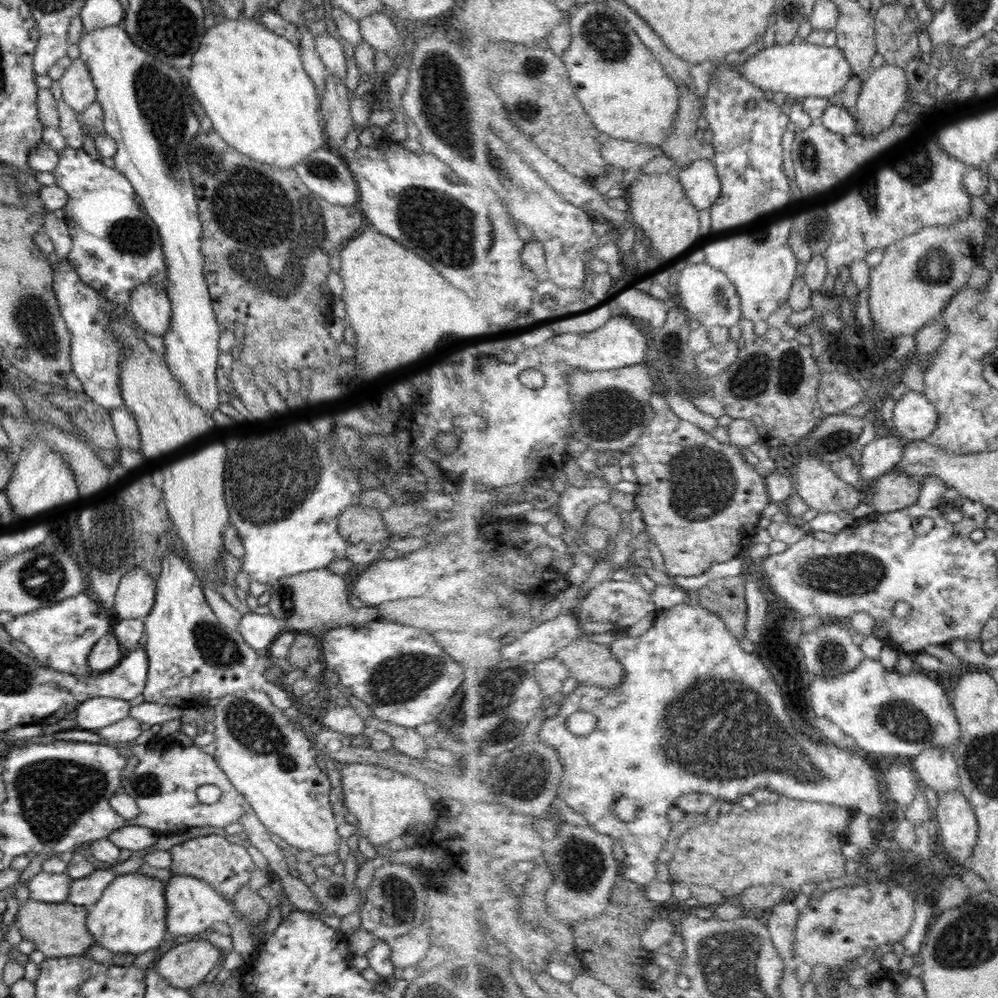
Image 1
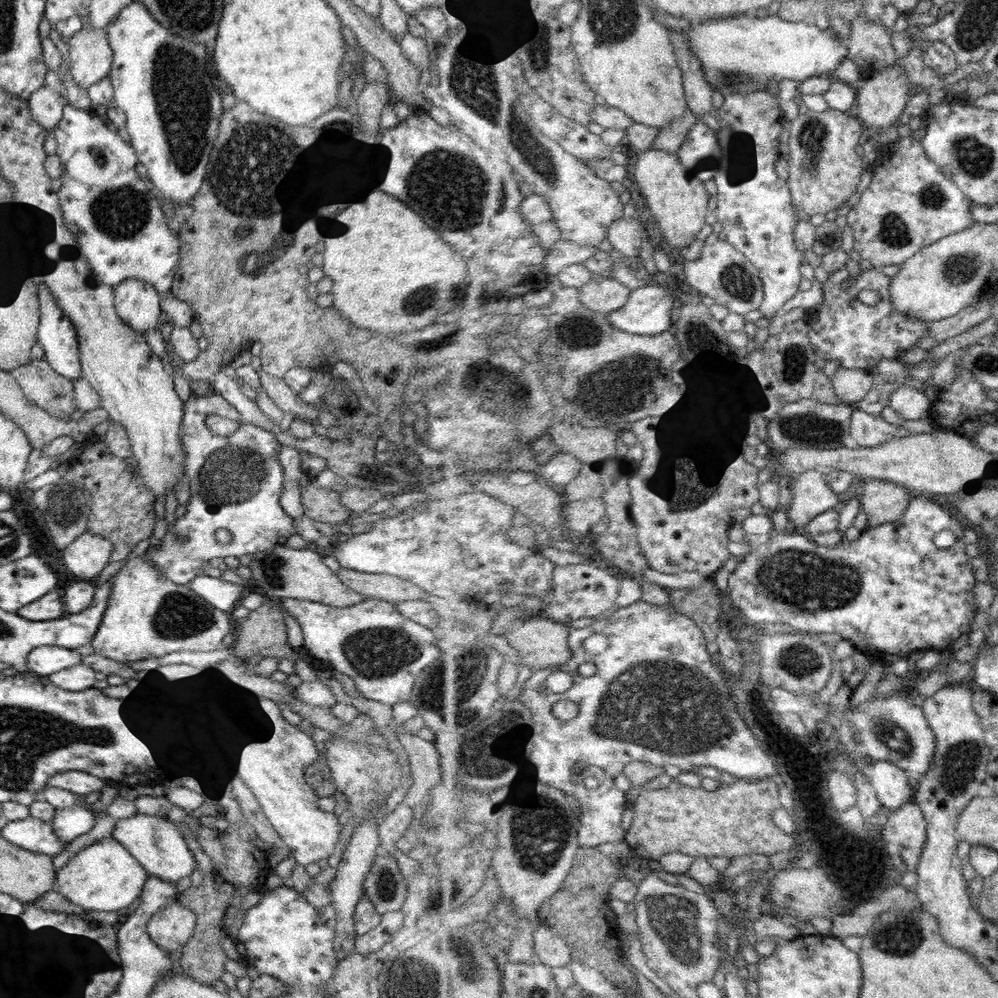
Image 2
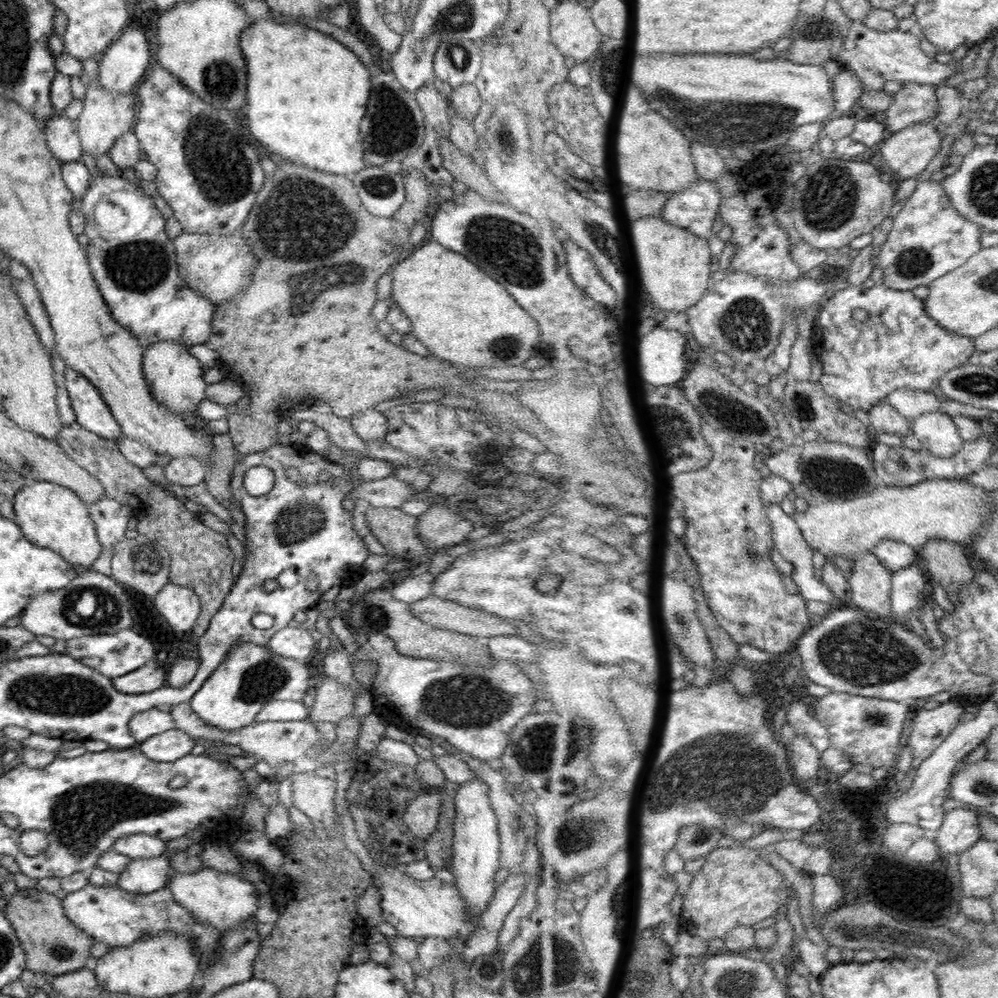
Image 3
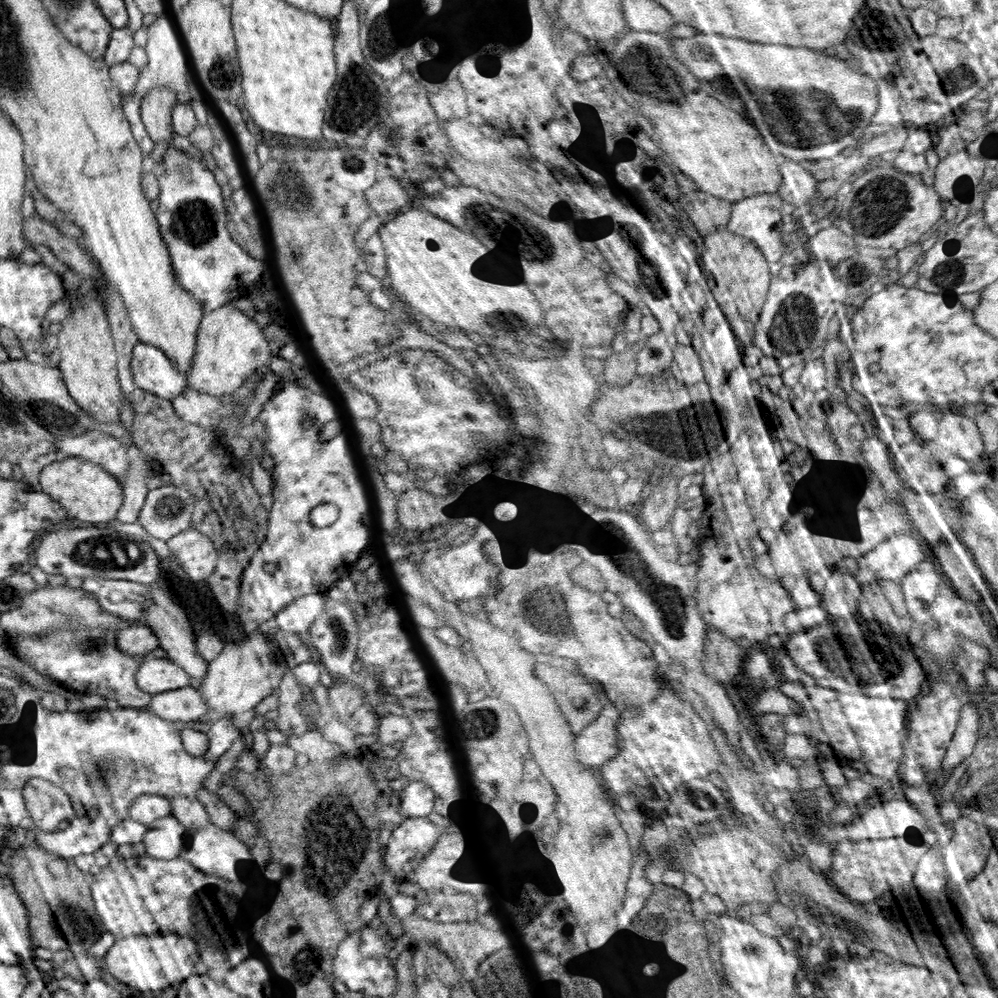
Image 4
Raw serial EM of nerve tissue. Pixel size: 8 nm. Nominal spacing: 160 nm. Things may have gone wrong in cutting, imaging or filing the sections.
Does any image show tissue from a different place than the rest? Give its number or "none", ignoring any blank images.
none

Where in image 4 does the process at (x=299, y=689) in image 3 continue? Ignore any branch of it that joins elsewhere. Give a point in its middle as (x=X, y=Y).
(x=244, y=673)

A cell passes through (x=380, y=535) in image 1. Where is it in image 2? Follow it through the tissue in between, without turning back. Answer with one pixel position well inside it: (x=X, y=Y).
(x=321, y=505)

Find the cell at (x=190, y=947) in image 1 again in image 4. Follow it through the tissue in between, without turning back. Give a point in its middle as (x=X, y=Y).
(x=258, y=978)

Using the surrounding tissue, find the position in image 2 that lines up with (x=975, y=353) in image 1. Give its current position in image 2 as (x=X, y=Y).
(x=976, y=354)

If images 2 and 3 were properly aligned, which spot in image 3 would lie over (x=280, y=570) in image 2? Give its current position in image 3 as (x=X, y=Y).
(x=364, y=610)

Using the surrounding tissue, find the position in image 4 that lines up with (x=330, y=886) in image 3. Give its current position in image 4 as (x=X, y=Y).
(x=335, y=853)

